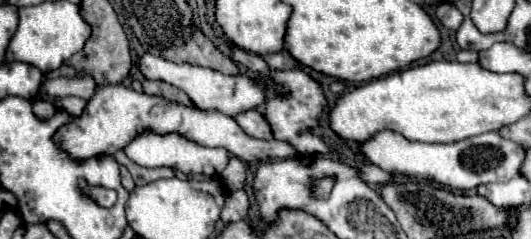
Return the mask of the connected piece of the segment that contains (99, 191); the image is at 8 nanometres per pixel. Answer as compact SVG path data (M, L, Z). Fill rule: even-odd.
M80 180L80 184L82 184L84 192L90 194L90 196L100 204L100 206L110 208L110 206L116 202L116 192L114 192L114 190L106 190L106 188L90 188L84 180Z

